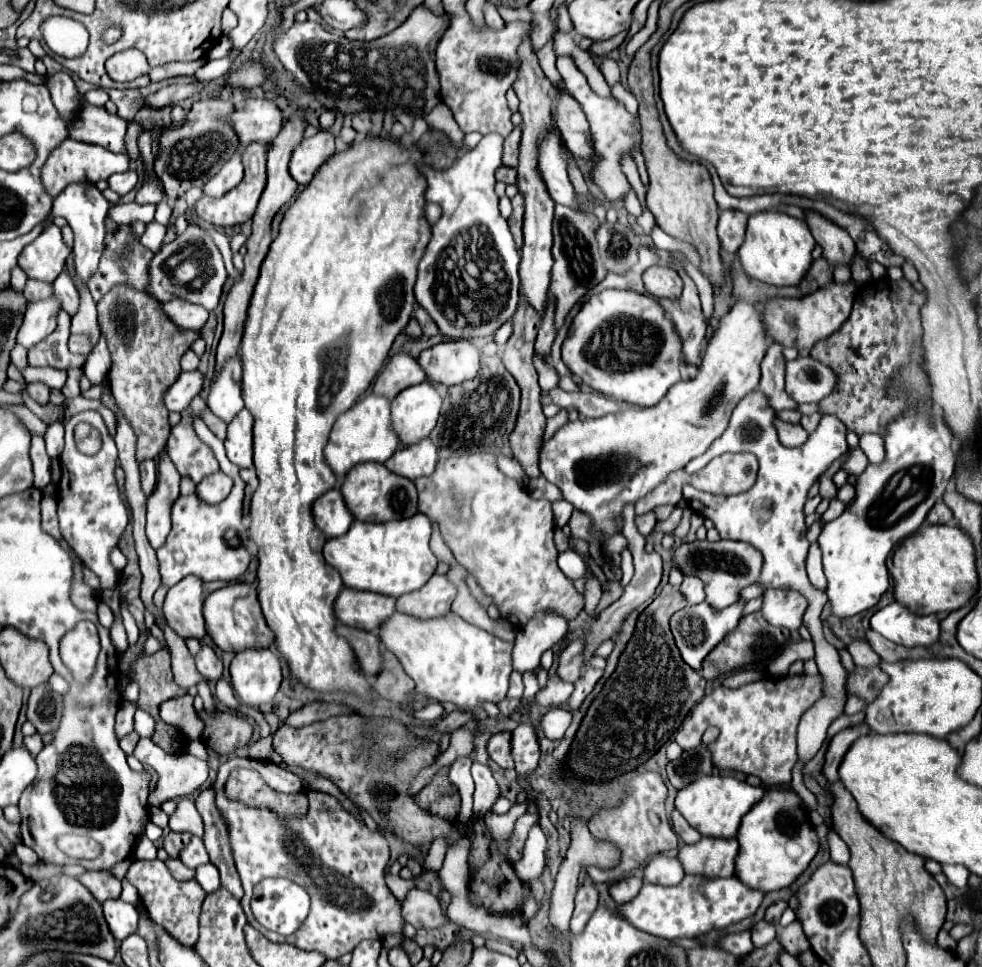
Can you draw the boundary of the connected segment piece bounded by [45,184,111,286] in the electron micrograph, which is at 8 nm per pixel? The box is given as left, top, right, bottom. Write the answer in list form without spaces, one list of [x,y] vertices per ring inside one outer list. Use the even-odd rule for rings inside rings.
[[[69,184],[65,192],[59,194],[59,198],[53,202],[53,212],[50,212],[45,222],[53,223],[56,217],[67,218],[73,234],[75,234],[75,246],[73,246],[73,264],[75,264],[75,276],[81,280],[83,286],[87,286],[87,280],[93,276],[95,268],[99,266],[99,258],[103,254],[103,240],[105,240],[105,216],[109,212],[111,204],[105,200],[105,196],[97,188],[89,188],[89,184]]]

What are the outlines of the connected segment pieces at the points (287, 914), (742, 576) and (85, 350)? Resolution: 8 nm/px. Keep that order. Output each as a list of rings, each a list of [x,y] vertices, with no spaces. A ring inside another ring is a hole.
[[[265,878],[253,890],[251,910],[263,928],[289,936],[309,914],[309,894],[287,878]]]
[[[697,540],[693,544],[683,542],[675,550],[675,566],[679,566],[685,574],[699,576],[705,582],[705,592],[707,592],[705,602],[709,602],[713,608],[721,610],[721,608],[727,608],[733,602],[737,602],[743,588],[755,584],[755,580],[759,578],[761,566],[763,566],[763,556],[759,550],[755,550],[747,542],[719,540],[719,542],[713,542],[713,558],[711,558],[711,542]]]
[[[71,336],[69,338],[69,350],[77,352],[77,354],[89,354],[93,348],[91,348],[91,342],[87,336]]]

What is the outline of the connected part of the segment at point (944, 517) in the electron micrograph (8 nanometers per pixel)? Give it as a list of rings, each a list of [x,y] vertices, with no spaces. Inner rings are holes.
[[[937,502],[933,508],[931,508],[931,512],[927,514],[927,524],[947,524],[949,520],[953,518],[953,514],[951,514],[951,510],[947,508],[947,504],[945,502]]]

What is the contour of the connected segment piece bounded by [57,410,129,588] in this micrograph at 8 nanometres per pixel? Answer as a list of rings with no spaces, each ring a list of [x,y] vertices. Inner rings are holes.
[[[79,412],[75,414],[67,424],[65,424],[65,450],[59,457],[61,468],[61,479],[58,484],[59,498],[59,524],[61,524],[61,536],[67,540],[67,544],[73,548],[73,552],[77,552],[77,556],[83,560],[85,568],[89,568],[91,572],[95,572],[101,580],[101,586],[103,588],[113,588],[117,584],[117,570],[113,568],[111,560],[109,560],[109,552],[117,546],[117,540],[119,536],[123,534],[127,522],[129,522],[129,510],[125,506],[125,502],[121,500],[121,494],[119,494],[119,488],[117,488],[117,482],[115,482],[115,460],[117,460],[117,448],[115,448],[115,440],[113,436],[109,434],[103,418],[99,412]],[[79,422],[87,422],[91,426],[95,426],[101,436],[103,436],[103,448],[99,454],[95,456],[85,456],[81,454],[77,448],[75,448],[75,440],[73,440],[73,428],[79,424]]]

